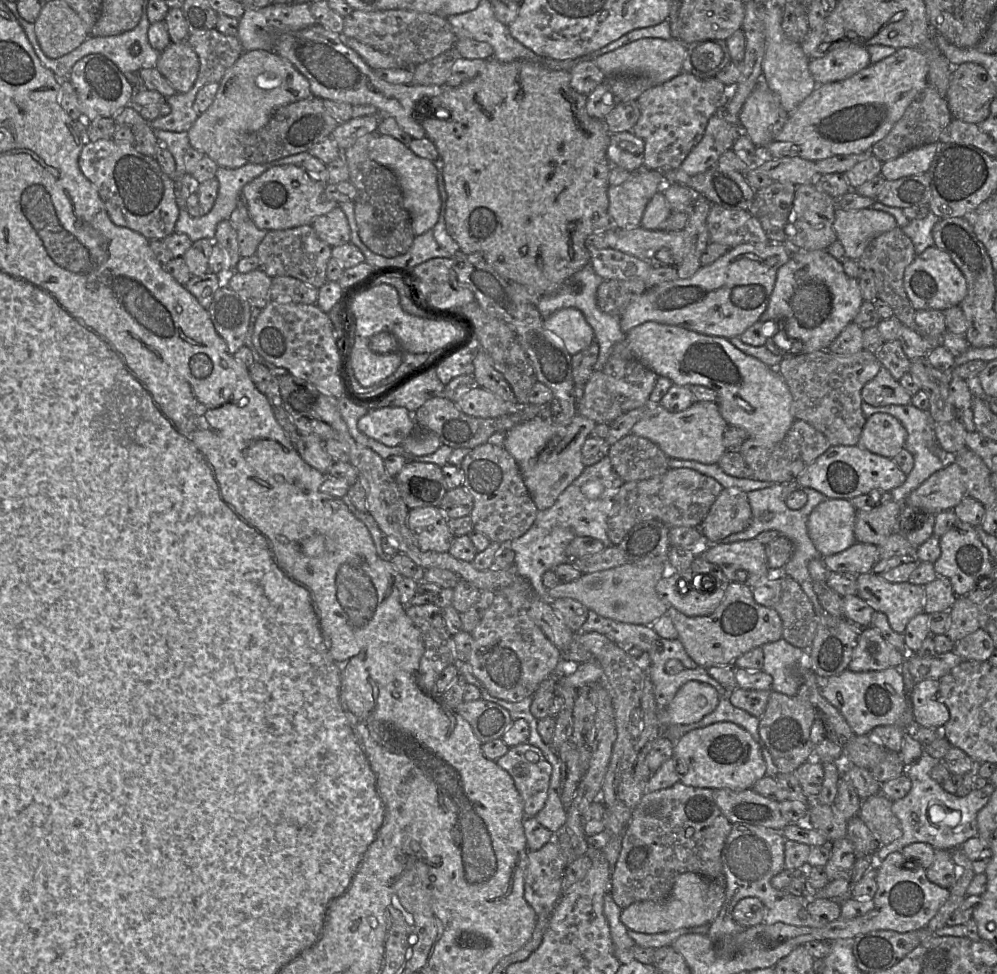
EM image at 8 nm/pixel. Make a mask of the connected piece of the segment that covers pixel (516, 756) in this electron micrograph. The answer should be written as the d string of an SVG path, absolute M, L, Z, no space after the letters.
M528 742L510 747L505 755L495 761L506 770L514 781L523 802L525 816L534 817L544 806L548 796L552 767L544 758L541 750Z

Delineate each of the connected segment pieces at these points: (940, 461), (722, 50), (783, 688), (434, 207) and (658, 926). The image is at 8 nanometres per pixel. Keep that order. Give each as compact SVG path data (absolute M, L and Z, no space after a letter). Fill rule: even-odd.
M864 401L861 407L866 419L875 413L887 413L897 418L907 431L904 448L913 456L914 466L911 472L906 476L905 482L891 491L893 501L902 503L913 490L918 488L932 474L946 466L949 458L952 457L939 446L934 433L934 422L928 411L922 411L912 404L874 407Z
M702 40L687 46L683 71L700 78L712 78L731 62L725 40Z
M783 637L761 648L764 654L762 670L772 677L771 690L788 696L796 695L802 684L796 665L801 664L803 671L811 671L807 650L791 645Z
M376 134L371 140L369 156L391 169L398 177L404 206L410 214L415 236L432 230L439 219L441 197L437 183L437 168L433 161L416 155L407 145L386 134Z
M686 872L675 879L672 891L666 900L635 902L621 911L620 919L627 929L635 932L645 934L670 932L712 923L717 918L724 899L724 877L708 879L693 872Z

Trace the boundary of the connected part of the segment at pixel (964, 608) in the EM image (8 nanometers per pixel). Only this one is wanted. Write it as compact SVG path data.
M966 596L956 598L949 614L950 625L946 635L953 642L959 641L980 628L978 605L971 602Z

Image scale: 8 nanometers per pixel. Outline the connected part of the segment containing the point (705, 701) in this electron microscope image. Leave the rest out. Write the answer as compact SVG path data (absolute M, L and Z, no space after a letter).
M689 681L681 686L665 709L659 709L660 726L696 723L717 707L718 700L719 695L712 686Z

